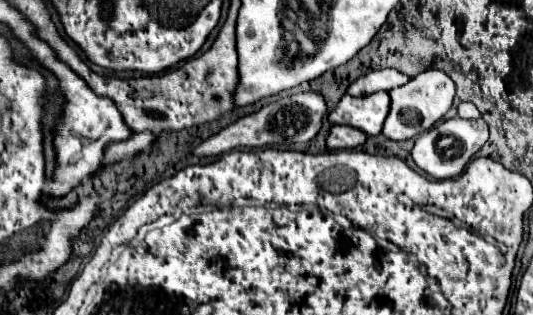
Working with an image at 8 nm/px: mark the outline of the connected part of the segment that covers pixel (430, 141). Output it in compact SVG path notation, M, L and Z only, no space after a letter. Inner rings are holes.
M451 118L445 120L441 124L437 124L435 128L423 132L421 136L415 138L415 146L411 150L411 156L415 160L415 164L427 172L429 176L437 178L437 180L445 180L445 178L455 178L459 176L465 166L469 164L469 160L479 152L479 148L487 142L489 138L489 128L485 124L485 120L463 120L463 118ZM451 138L453 142L447 148L441 148L441 140Z

